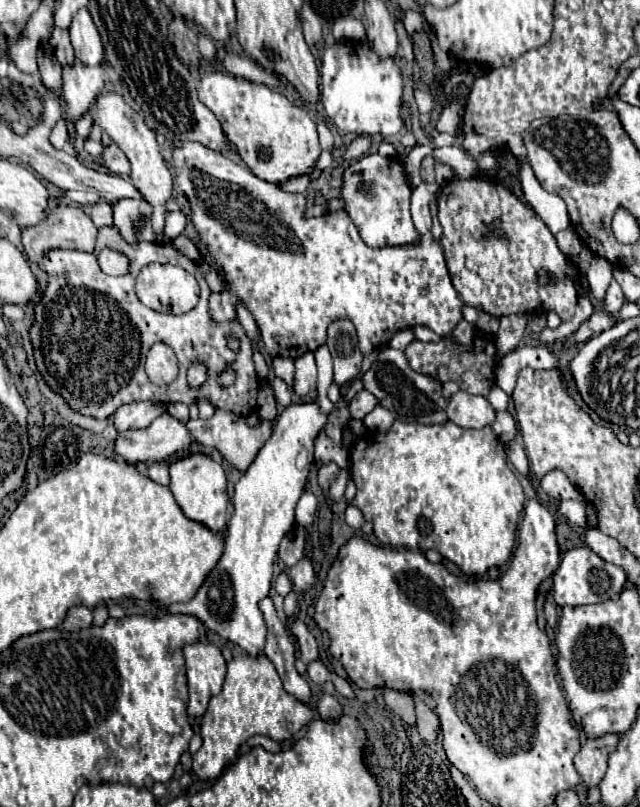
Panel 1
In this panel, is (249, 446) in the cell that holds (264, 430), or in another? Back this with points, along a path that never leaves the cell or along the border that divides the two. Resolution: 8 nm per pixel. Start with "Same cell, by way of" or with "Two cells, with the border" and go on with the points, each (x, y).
Same cell, by way of (259, 441)

